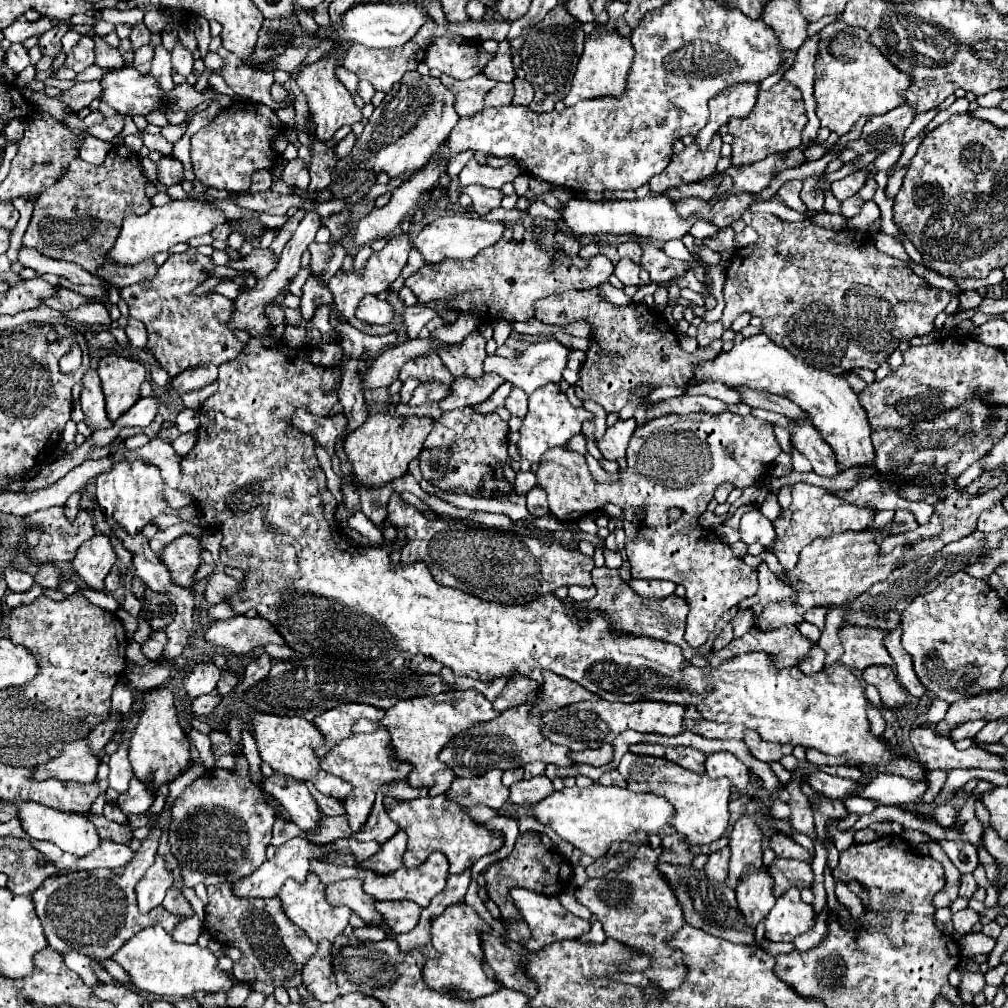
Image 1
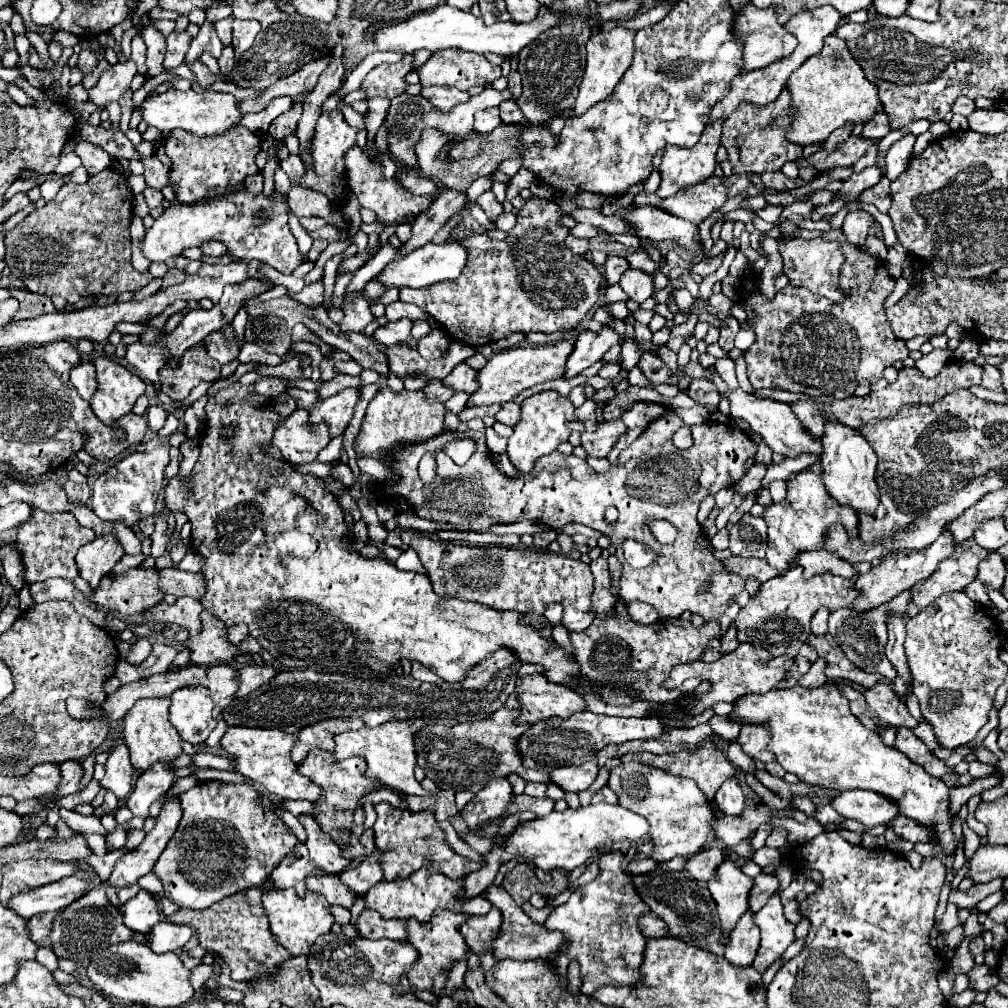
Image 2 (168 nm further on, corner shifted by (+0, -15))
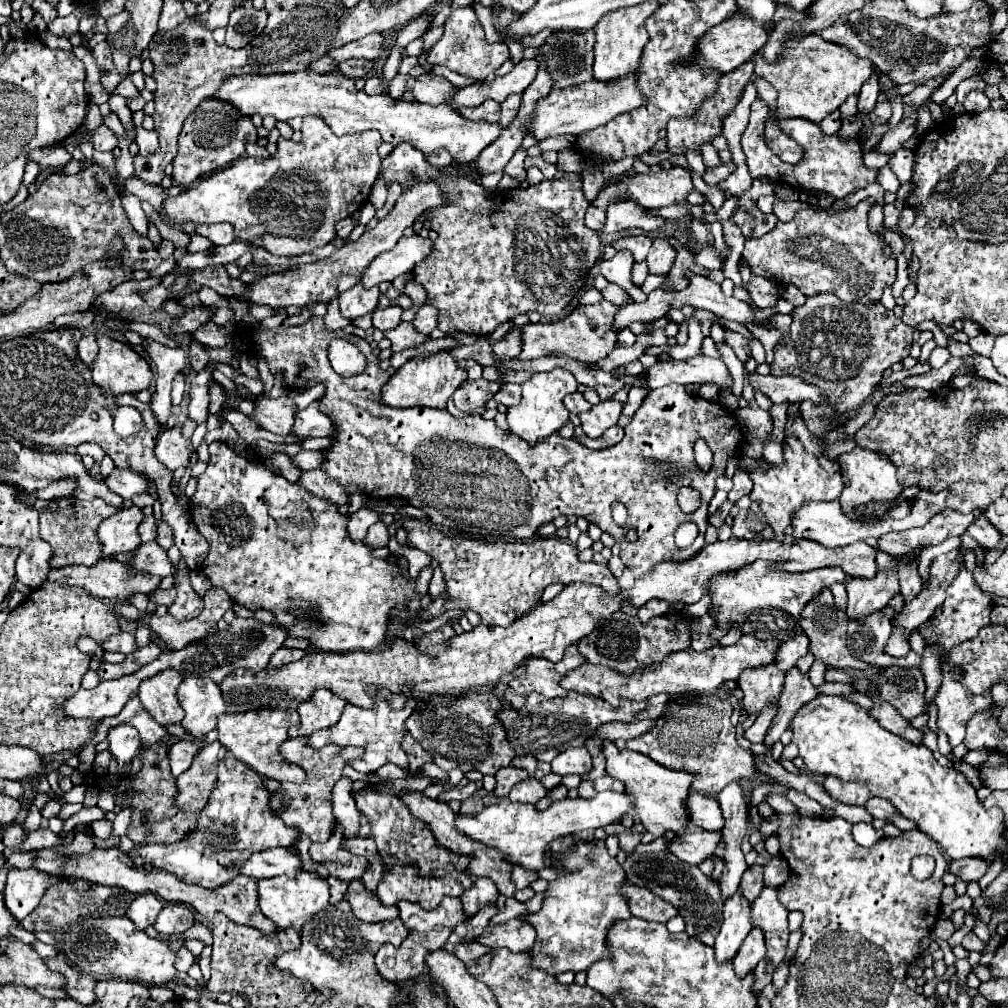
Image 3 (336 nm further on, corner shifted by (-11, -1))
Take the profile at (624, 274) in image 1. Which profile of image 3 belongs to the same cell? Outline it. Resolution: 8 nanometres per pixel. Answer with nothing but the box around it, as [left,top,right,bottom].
[646,238,676,278]

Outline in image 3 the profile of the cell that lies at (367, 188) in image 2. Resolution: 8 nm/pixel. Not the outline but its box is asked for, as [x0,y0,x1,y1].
[380,144,600,336]

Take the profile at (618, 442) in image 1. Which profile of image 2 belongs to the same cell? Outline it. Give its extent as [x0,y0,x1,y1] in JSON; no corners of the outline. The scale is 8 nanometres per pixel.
[581,420,625,458]

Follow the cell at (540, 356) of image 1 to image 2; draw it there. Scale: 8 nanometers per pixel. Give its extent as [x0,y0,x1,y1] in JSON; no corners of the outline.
[565,326,619,378]

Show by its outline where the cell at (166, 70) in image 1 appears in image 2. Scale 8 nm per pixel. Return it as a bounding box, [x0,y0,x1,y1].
[163,30,193,68]

